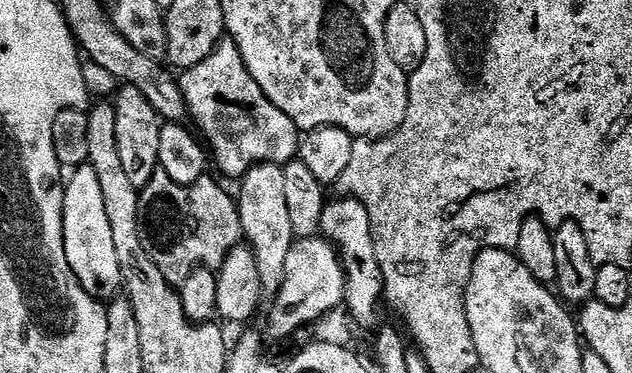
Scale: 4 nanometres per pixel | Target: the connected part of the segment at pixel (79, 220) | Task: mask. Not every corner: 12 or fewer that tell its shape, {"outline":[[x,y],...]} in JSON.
{"outline":[[90,164],[63,186],[65,260],[80,288],[111,300],[123,285]]}

